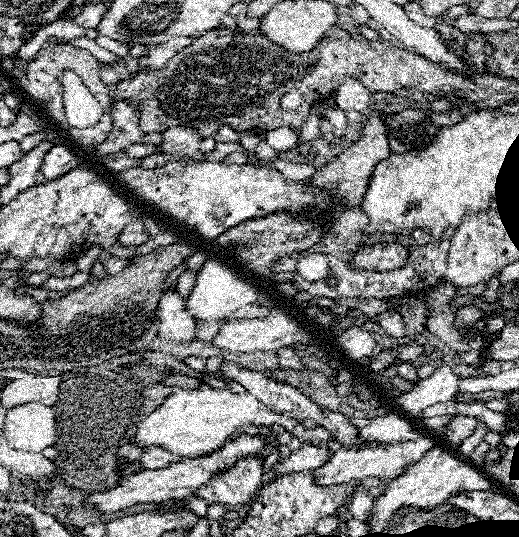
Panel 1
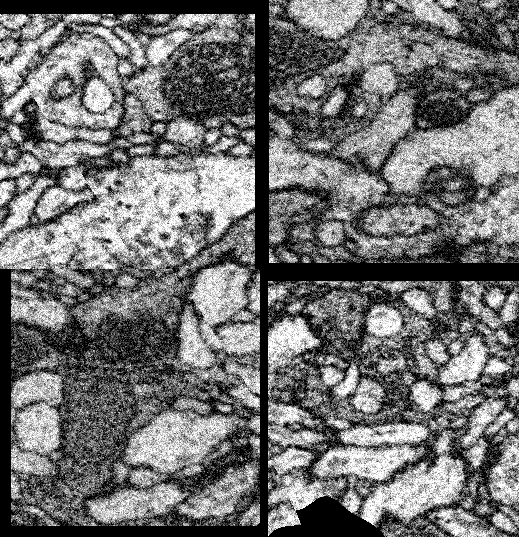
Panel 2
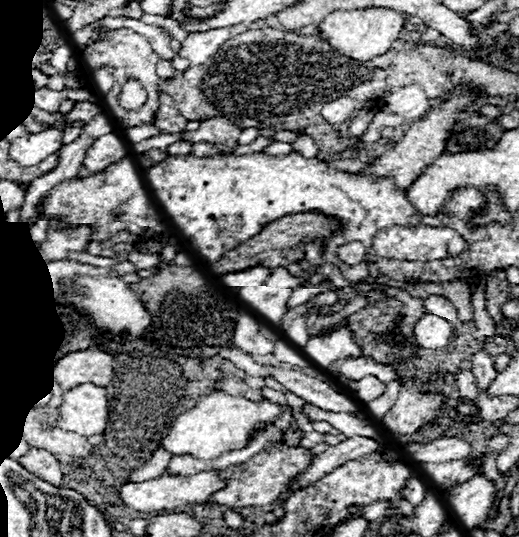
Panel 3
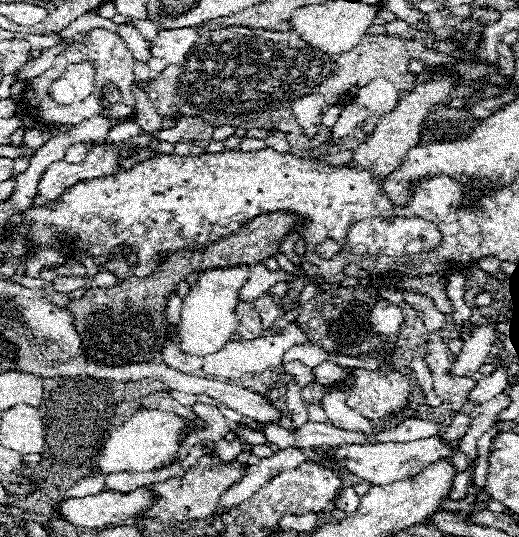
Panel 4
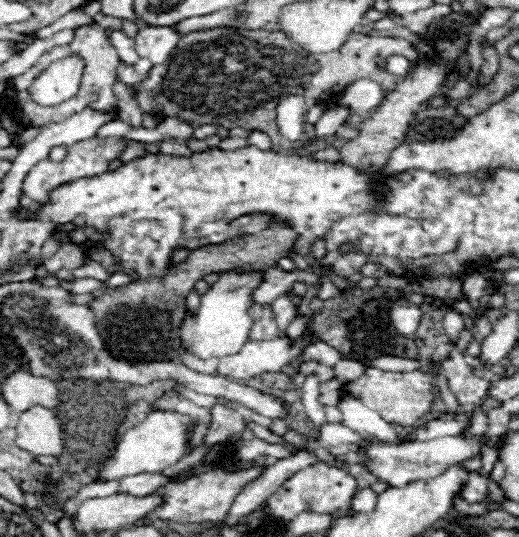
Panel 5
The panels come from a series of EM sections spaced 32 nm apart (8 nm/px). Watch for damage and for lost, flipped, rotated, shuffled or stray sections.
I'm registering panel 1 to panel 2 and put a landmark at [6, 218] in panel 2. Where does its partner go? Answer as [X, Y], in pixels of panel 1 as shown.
[12, 180]

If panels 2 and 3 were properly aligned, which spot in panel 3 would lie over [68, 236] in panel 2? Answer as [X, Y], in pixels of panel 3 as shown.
[115, 185]

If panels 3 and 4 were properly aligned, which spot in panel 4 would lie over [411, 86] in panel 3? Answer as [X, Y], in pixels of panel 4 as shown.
[379, 80]

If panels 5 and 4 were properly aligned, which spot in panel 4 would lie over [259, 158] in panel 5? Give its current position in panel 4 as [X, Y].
[276, 159]

